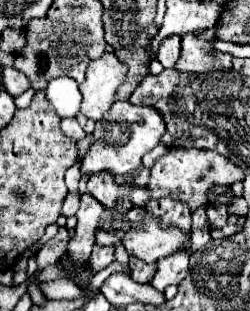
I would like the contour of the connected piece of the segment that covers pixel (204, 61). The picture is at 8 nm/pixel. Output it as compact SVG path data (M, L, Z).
M206 30L202 36L182 36L182 54L176 62L176 70L204 74L212 70L230 70L232 56L212 50L214 30Z

